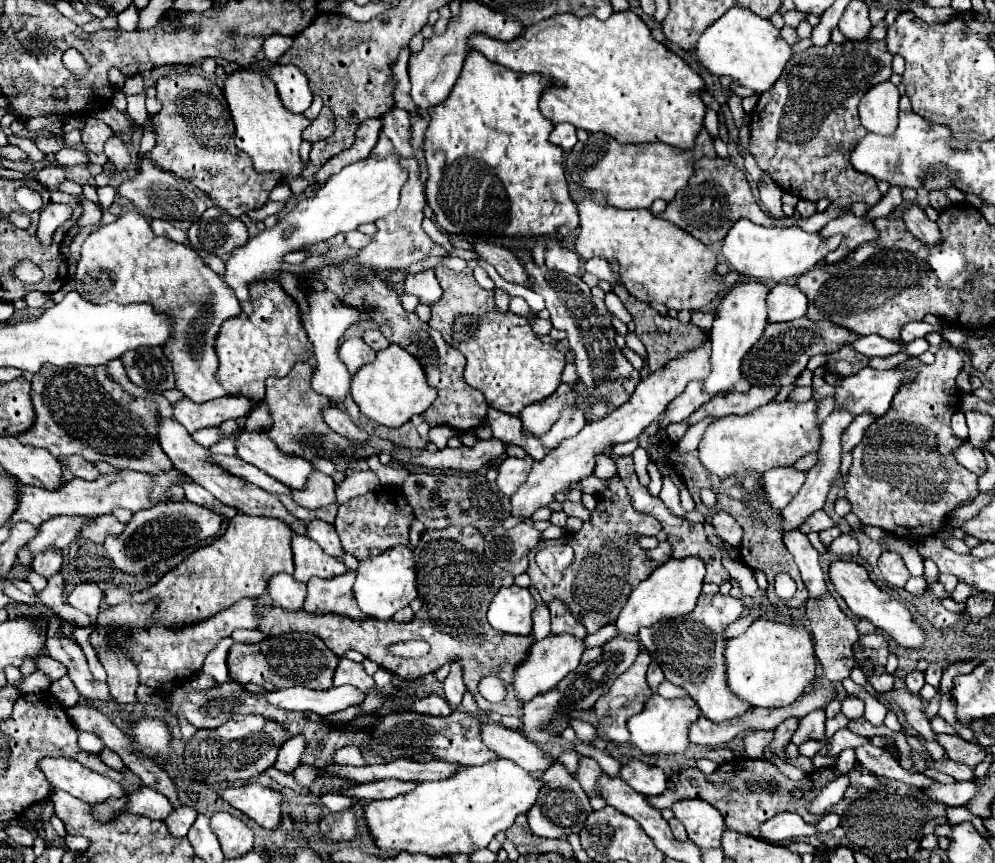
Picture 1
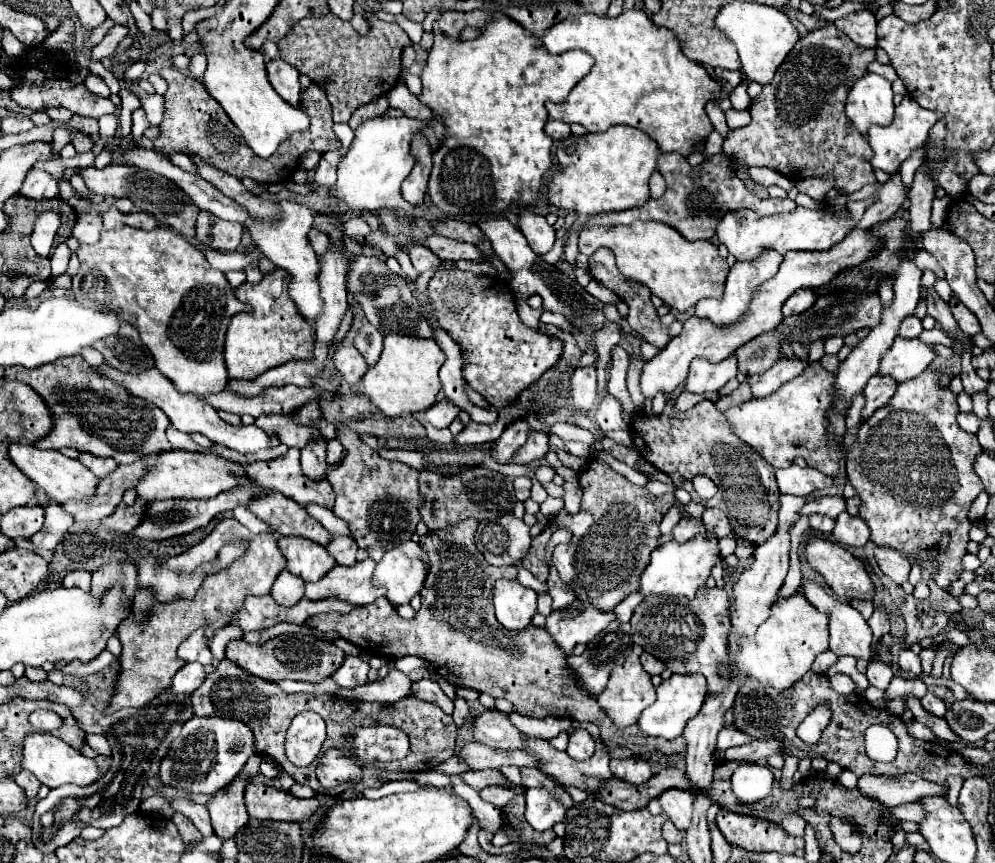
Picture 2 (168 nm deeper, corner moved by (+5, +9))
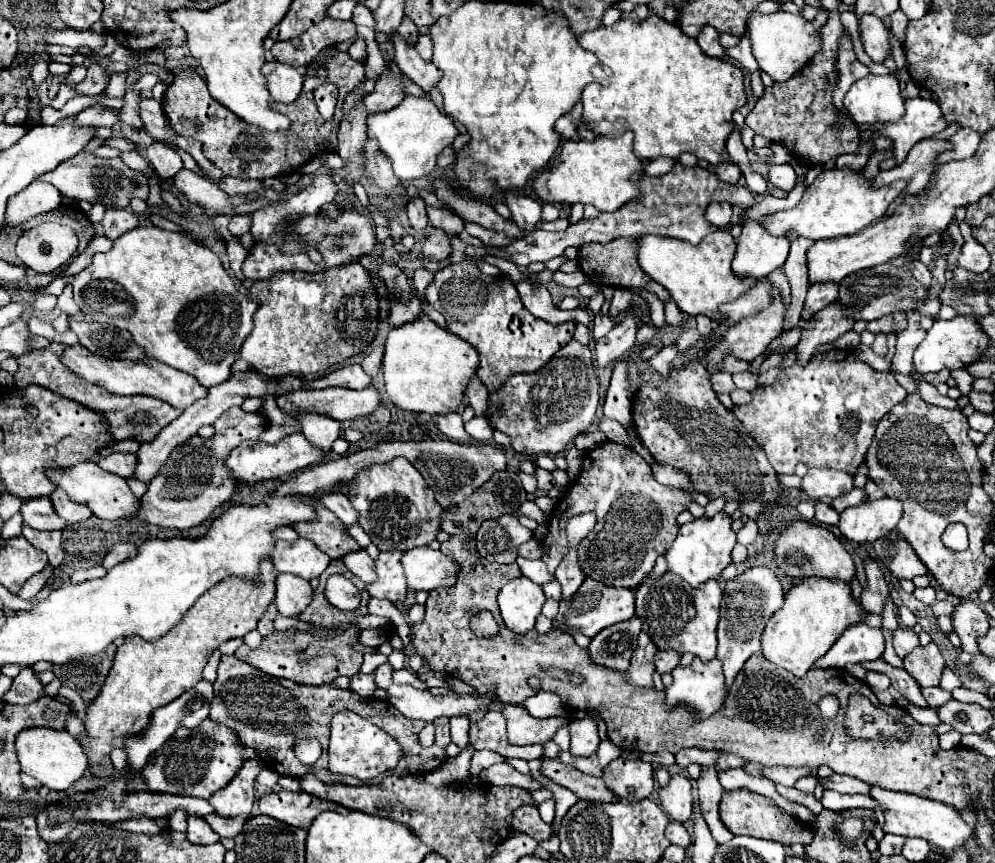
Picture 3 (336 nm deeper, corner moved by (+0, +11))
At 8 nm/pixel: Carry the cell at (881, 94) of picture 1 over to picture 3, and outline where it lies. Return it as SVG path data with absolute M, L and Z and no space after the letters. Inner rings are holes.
M891 73L883 77L867 75L857 79L845 93L843 103L857 125L873 125L877 121L893 123L899 121L905 113L897 79Z

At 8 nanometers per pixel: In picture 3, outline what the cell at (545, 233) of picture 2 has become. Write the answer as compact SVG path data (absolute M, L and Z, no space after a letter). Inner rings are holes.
M505 193L503 197L505 205L511 211L513 221L527 231L535 231L535 225L541 221L541 203L537 203L531 197L523 197L523 195L513 195L513 193Z

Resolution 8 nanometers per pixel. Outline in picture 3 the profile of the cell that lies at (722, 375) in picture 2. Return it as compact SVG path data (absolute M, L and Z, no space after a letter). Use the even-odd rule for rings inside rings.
M773 289L773 299L767 309L761 309L753 317L745 317L743 321L733 325L725 333L725 341L719 347L709 349L709 373L719 371L721 357L727 353L733 353L739 359L745 357L745 361L749 363L765 353L769 343L781 333L785 311L787 309L783 305L781 291Z

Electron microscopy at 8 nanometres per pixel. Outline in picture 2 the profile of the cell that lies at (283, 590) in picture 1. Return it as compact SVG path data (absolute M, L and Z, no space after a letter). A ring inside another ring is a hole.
M284 569L276 577L270 595L274 597L276 603L286 605L286 607L292 607L292 605L296 605L304 597L304 581Z

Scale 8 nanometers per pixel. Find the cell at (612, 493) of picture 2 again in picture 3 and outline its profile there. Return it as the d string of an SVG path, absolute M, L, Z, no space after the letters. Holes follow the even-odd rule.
M607 441L603 445L597 445L595 449L585 451L583 455L585 457L581 465L581 475L559 501L573 505L559 505L553 511L547 525L549 533L543 539L541 559L553 573L569 547L565 535L565 519L575 513L593 511L597 515L597 525L579 547L579 565L583 573L607 585L635 589L651 573L655 559L667 553L667 549L675 541L679 531L675 519L683 509L687 509L693 497L681 489L659 485L653 479L651 467L631 447ZM627 537L631 549L623 549L627 547Z

